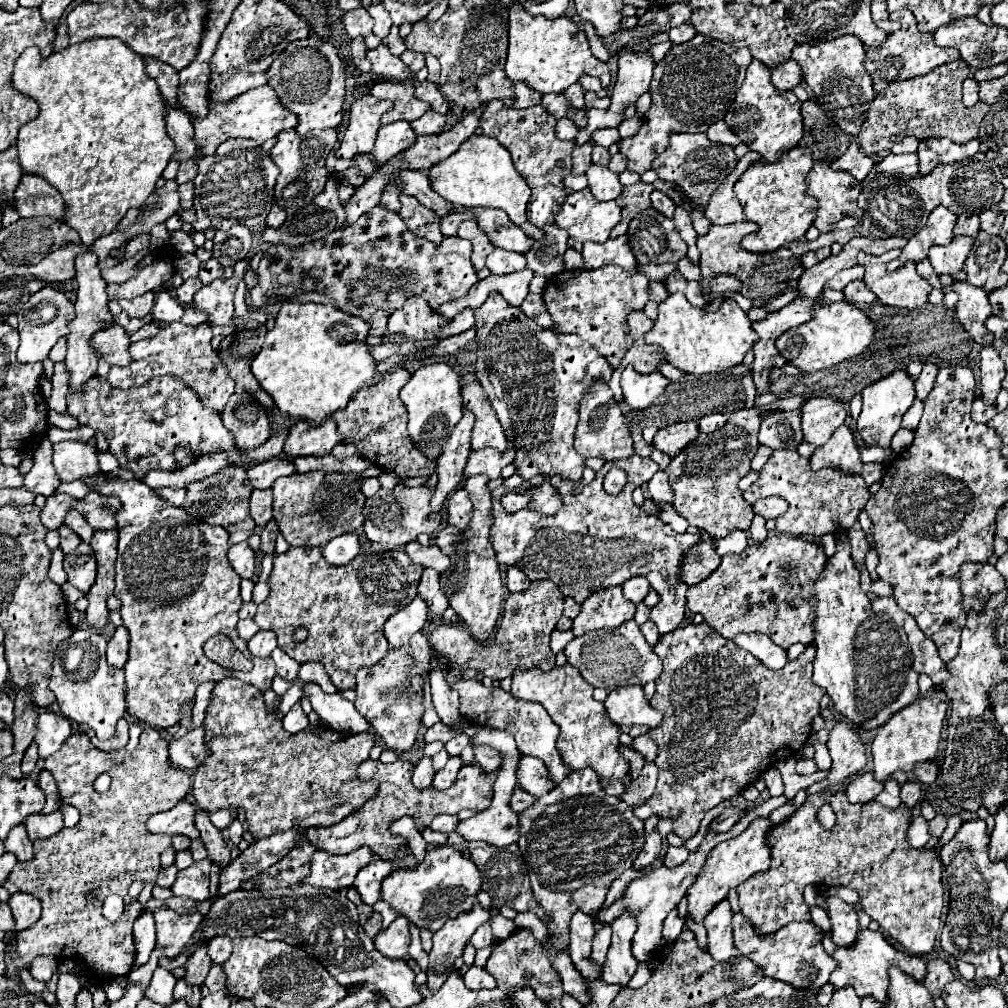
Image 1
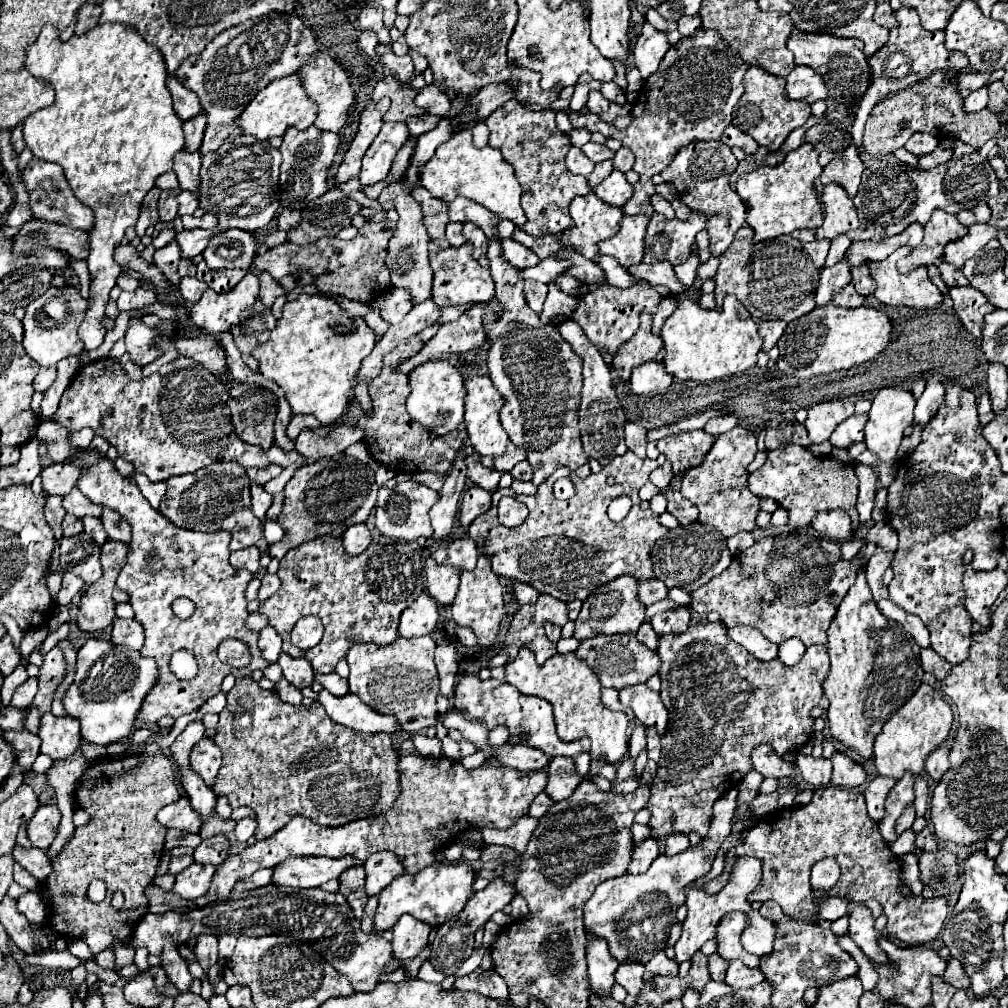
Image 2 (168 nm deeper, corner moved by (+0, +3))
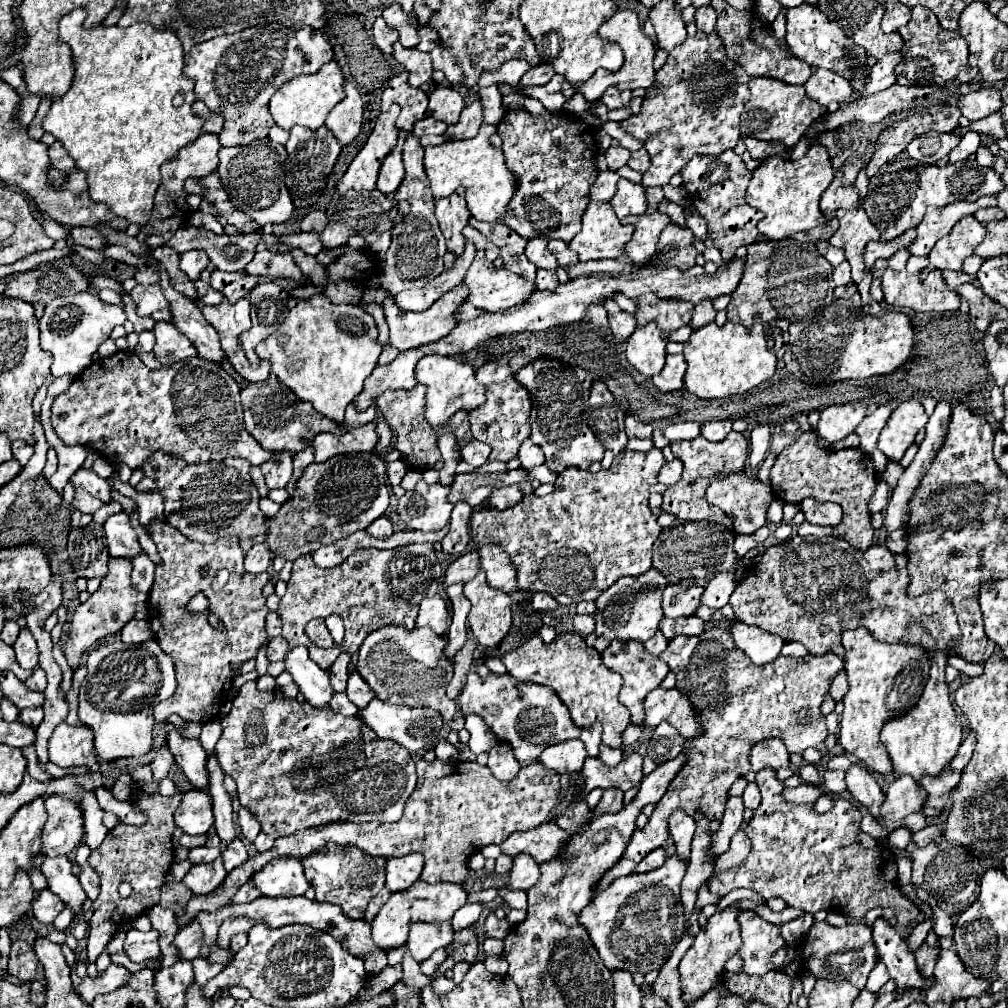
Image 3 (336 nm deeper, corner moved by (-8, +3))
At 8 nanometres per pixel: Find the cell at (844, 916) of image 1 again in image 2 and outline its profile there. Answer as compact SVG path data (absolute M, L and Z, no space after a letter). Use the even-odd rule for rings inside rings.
M857 904L849 912L849 936L863 950L863 954L873 962L887 962L885 952L877 946L879 934L873 930L873 916L865 904Z

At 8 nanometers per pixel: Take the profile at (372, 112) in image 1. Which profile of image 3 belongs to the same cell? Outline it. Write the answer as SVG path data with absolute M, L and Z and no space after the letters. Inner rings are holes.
M393 104L387 112L377 118L377 124L361 148L361 152L353 158L343 178L337 182L337 190L343 196L347 190L375 190L377 174L381 168L381 160L397 146L399 130L395 128L395 120L399 116L399 106Z

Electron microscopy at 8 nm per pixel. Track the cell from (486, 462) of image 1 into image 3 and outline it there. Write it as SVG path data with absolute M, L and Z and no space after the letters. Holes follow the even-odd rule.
M531 438L523 440L521 444L521 450L519 450L519 460L523 464L523 468L535 468L535 466L541 466L545 464L545 454L541 452L541 448L537 448L537 444L533 444Z

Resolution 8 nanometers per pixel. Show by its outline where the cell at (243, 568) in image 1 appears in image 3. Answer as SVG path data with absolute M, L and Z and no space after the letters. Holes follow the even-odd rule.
M257 544L245 554L245 570L251 574L265 572L269 564L271 564L271 552L267 550L265 544Z

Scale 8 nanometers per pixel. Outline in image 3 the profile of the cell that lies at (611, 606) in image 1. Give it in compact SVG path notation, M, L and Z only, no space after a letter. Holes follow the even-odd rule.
M651 568L641 576L623 576L611 588L607 588L597 598L597 630L595 634L601 638L623 638L623 640L637 640L645 642L657 632L657 624L663 618L661 612L661 592L667 586L667 580L661 572Z

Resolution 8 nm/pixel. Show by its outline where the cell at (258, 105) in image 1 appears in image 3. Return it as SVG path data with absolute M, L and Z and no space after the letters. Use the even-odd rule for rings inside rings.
M335 60L325 64L317 74L291 78L285 86L281 86L273 94L273 98L269 102L269 112L271 112L273 120L275 120L275 124L281 126L283 130L291 130L295 124L307 126L311 130L321 128L327 114L335 108L335 104L339 104L339 100L345 98L343 82L345 82L343 72L341 72L341 68L339 68L339 64Z

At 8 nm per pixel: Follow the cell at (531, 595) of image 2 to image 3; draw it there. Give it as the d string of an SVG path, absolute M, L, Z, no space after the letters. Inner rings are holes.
M533 594L533 608L537 612L553 612L557 608L557 602L549 594Z

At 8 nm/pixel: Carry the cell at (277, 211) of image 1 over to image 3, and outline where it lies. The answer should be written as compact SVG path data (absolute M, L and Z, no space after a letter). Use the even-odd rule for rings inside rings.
M311 212L301 222L301 232L323 232L329 224L329 218L325 212Z

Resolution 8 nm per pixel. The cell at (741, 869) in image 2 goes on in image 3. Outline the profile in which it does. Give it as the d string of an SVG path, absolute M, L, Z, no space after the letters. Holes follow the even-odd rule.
M727 908L723 912L717 912L711 916L709 924L701 928L701 932L695 936L695 944L689 948L685 958L679 964L681 972L681 990L685 996L685 1004L693 1004L693 1000L699 1000L705 992L709 992L713 986L723 982L723 970L725 962L737 954L741 948L741 936L739 936L739 922L737 922L739 910Z

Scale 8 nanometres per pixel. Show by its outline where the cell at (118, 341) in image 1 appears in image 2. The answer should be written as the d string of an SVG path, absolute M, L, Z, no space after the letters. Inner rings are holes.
M131 318L127 332L125 332L125 348L131 356L131 362L137 366L145 366L151 360L159 356L159 350L153 348L153 340L157 336L157 330L147 328L139 318Z

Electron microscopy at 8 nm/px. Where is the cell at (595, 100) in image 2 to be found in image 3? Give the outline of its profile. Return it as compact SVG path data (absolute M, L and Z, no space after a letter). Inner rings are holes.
M607 88L605 94L601 96L601 102L613 110L613 108L623 108L623 102L621 102L621 96L619 96L619 90L617 88Z

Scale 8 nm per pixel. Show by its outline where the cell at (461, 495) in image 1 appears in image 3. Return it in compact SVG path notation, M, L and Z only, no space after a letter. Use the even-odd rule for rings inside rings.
M511 484L511 486L503 486L503 488L495 488L491 498L489 498L489 504L495 508L495 510L505 510L505 508L511 508L513 504L521 502L523 500L523 492L517 484Z

